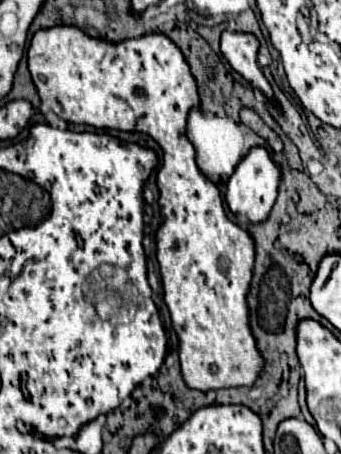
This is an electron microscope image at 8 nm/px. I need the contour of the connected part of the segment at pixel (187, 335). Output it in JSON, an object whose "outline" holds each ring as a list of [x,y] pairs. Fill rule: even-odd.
{"outline":[[[52,27],[52,29],[40,29],[34,33],[30,49],[28,49],[28,69],[32,75],[32,81],[38,89],[38,95],[42,99],[42,113],[54,111],[56,115],[60,115],[64,121],[68,123],[86,123],[98,129],[120,129],[120,131],[140,131],[140,133],[148,133],[152,139],[156,139],[164,151],[162,155],[162,165],[158,171],[158,189],[160,189],[160,207],[162,207],[162,217],[164,223],[160,225],[158,233],[156,233],[156,245],[158,251],[155,252],[156,259],[160,263],[160,275],[162,275],[161,287],[164,301],[170,309],[170,317],[172,317],[172,325],[174,331],[180,337],[180,365],[182,365],[182,375],[188,387],[192,389],[200,389],[200,391],[208,391],[208,389],[222,389],[222,387],[240,387],[240,385],[250,385],[256,381],[258,371],[262,369],[262,355],[258,355],[256,343],[254,343],[254,335],[250,335],[250,325],[248,325],[248,311],[246,311],[246,291],[250,285],[250,275],[252,275],[252,267],[254,267],[254,241],[250,239],[250,235],[240,229],[236,223],[232,223],[226,217],[224,211],[224,203],[220,199],[220,191],[218,187],[208,181],[202,171],[196,165],[196,153],[194,153],[194,145],[186,139],[186,117],[188,111],[198,107],[200,99],[198,99],[198,89],[196,89],[196,81],[190,73],[190,67],[182,55],[182,51],[166,37],[160,33],[150,33],[150,35],[142,35],[138,39],[126,39],[122,43],[108,43],[102,39],[92,39],[88,37],[84,31],[80,31],[78,27]]]}

